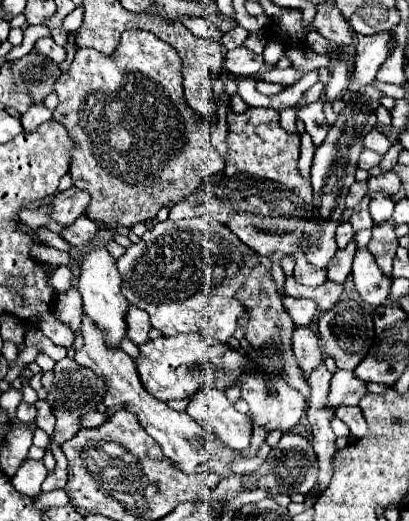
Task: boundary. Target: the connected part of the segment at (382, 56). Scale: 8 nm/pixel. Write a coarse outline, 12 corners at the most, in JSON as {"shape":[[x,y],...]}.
{"shape":[[357,34],[357,58],[349,100],[375,80],[393,52],[393,34]]}

